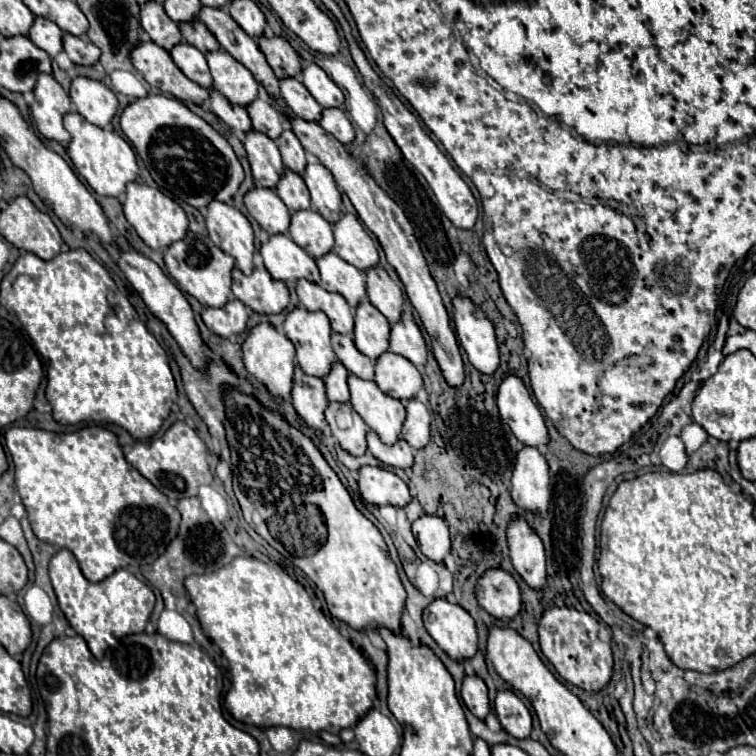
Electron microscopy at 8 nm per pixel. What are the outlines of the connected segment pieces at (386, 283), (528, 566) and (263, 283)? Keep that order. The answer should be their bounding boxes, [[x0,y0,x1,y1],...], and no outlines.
[[366,267,404,321],[508,517,546,591],[232,267,290,315]]

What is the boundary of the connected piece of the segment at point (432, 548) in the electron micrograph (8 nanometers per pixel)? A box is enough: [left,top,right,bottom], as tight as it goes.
[412,515,450,563]

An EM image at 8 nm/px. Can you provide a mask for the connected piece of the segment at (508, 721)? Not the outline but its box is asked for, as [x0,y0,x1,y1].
[494,691,532,739]

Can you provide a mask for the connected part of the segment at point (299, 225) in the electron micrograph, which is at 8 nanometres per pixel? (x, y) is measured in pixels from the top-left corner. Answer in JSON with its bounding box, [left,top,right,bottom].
[290,211,334,259]

